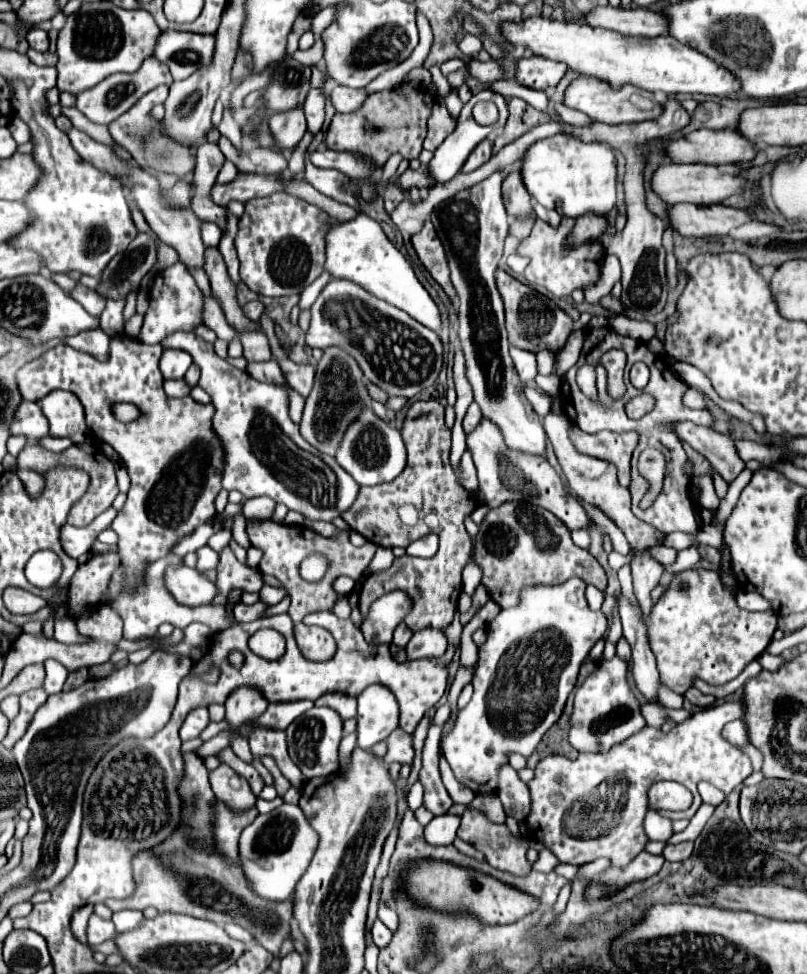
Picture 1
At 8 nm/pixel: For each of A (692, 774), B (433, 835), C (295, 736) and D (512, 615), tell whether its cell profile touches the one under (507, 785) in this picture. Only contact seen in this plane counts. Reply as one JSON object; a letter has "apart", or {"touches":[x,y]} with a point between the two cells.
{"A":{"touches":[530,802]},"B":"apart","C":"apart","D":{"touches":[497,776]}}

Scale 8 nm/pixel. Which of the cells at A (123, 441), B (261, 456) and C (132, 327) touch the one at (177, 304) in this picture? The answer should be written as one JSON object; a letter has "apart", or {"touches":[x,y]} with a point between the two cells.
{"A":{"touches":[145,342]},"B":{"touches":[177,330]},"C":{"touches":[141,327]}}

